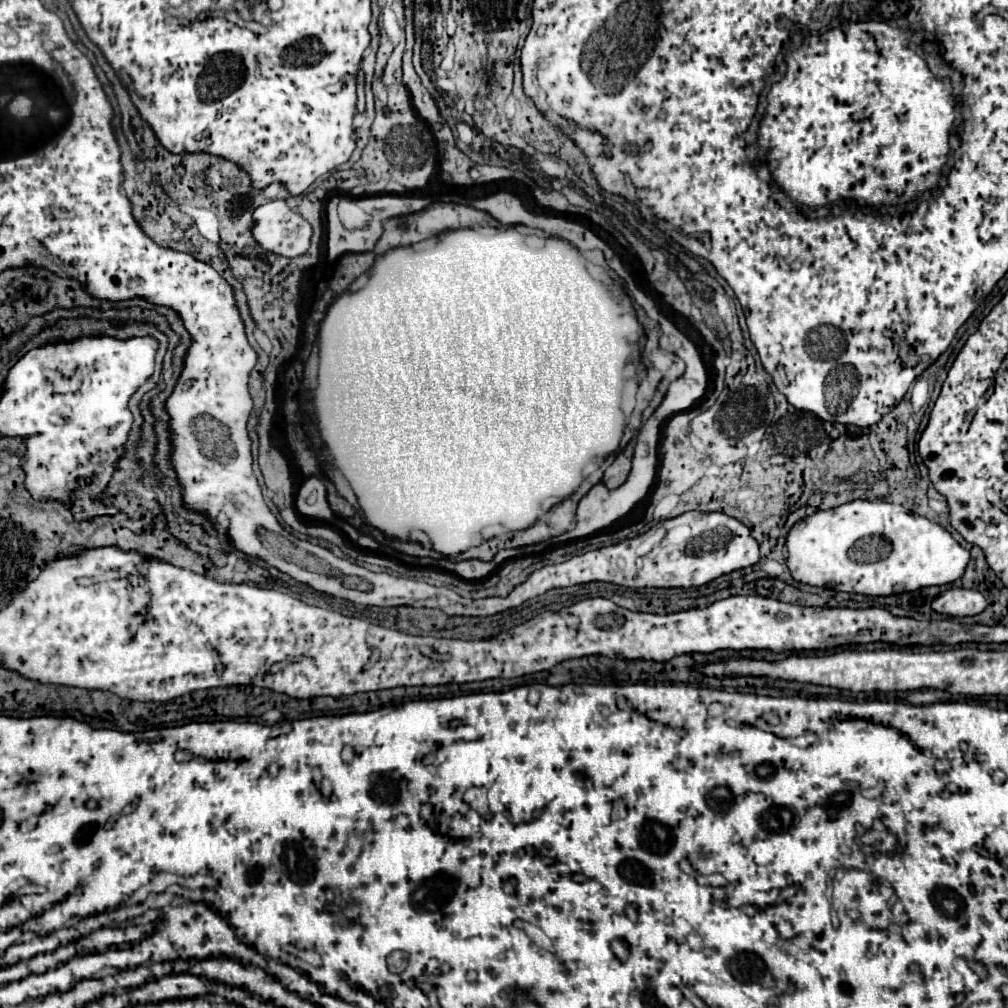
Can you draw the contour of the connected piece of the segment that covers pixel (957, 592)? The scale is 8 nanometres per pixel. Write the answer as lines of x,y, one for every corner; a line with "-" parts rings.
948,588
934,602
932,610
948,616
974,616
986,608
986,600
978,590

